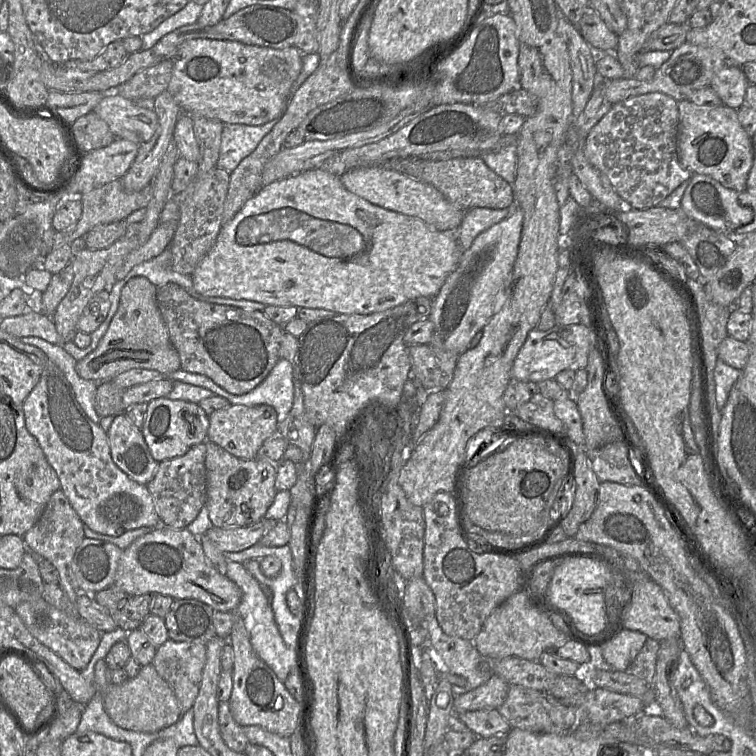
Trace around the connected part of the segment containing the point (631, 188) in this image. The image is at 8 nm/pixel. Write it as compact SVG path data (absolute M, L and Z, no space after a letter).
M650 92L637 96L630 97L626 100L612 104L611 109L605 116L591 129L584 142L584 154L588 162L595 168L600 170L609 180L611 186L617 194L623 198L629 207L633 209L647 209L658 205L670 193L672 193L684 181L690 180L692 172L684 168L678 158L677 153L677 133L678 133L678 105L677 101L669 95L661 92Z

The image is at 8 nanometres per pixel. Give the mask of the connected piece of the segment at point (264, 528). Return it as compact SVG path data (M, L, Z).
M262 518L260 521L237 528L212 527L205 535L223 552L239 552L257 544L278 522Z

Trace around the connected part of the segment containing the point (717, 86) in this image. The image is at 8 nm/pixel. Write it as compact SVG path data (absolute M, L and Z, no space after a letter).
M731 64L713 76L709 87L717 93L723 104L737 110L744 105L748 86L749 82L741 66Z

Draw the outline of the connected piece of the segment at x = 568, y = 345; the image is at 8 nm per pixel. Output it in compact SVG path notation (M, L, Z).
M555 325L548 331L540 331L534 328L529 332L516 356L511 378L538 383L548 379L555 379L556 375L563 370L577 371L579 369L586 369L589 350L593 346L593 331L585 325Z

